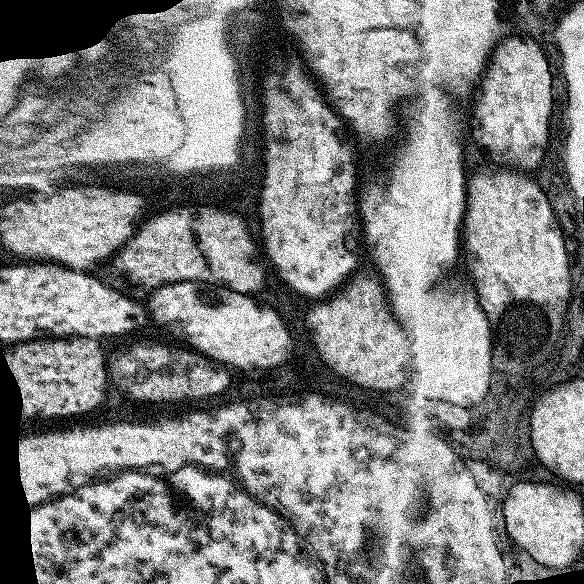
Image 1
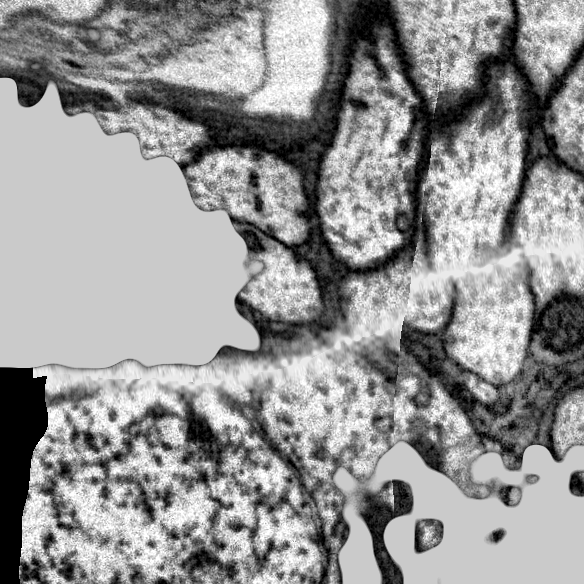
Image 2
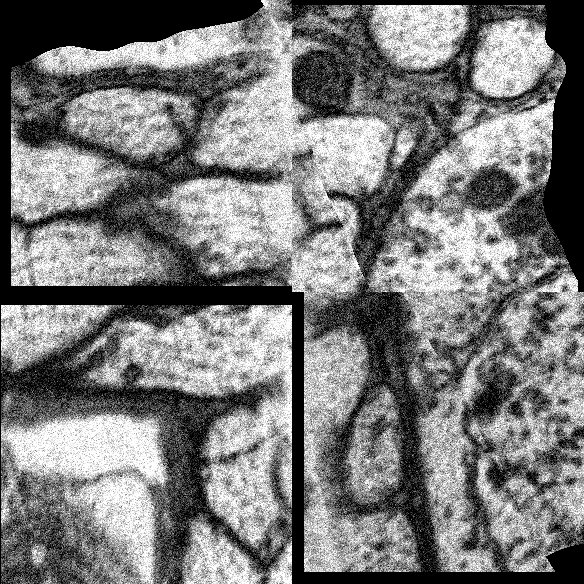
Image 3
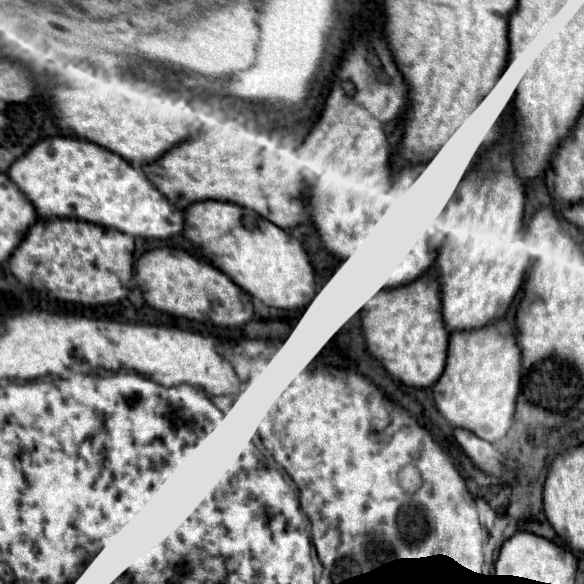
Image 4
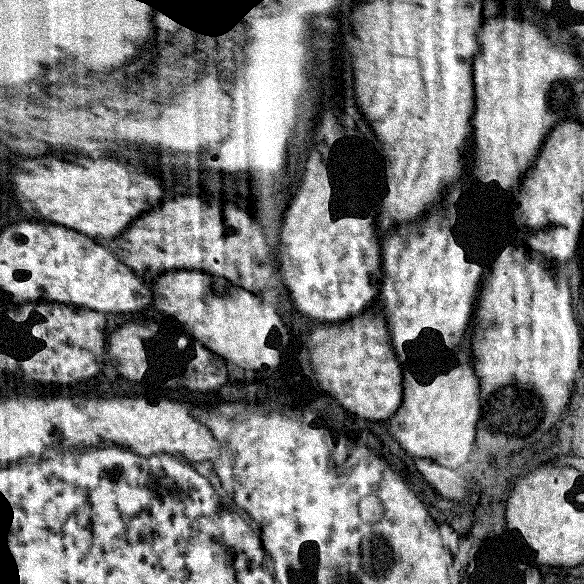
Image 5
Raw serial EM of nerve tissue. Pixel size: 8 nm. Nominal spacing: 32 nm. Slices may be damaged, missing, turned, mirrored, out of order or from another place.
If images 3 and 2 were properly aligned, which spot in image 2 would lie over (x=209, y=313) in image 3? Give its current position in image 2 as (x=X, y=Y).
(x=400, y=194)

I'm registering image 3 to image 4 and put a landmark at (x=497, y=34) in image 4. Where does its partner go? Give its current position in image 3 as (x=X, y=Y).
(x=46, y=232)

